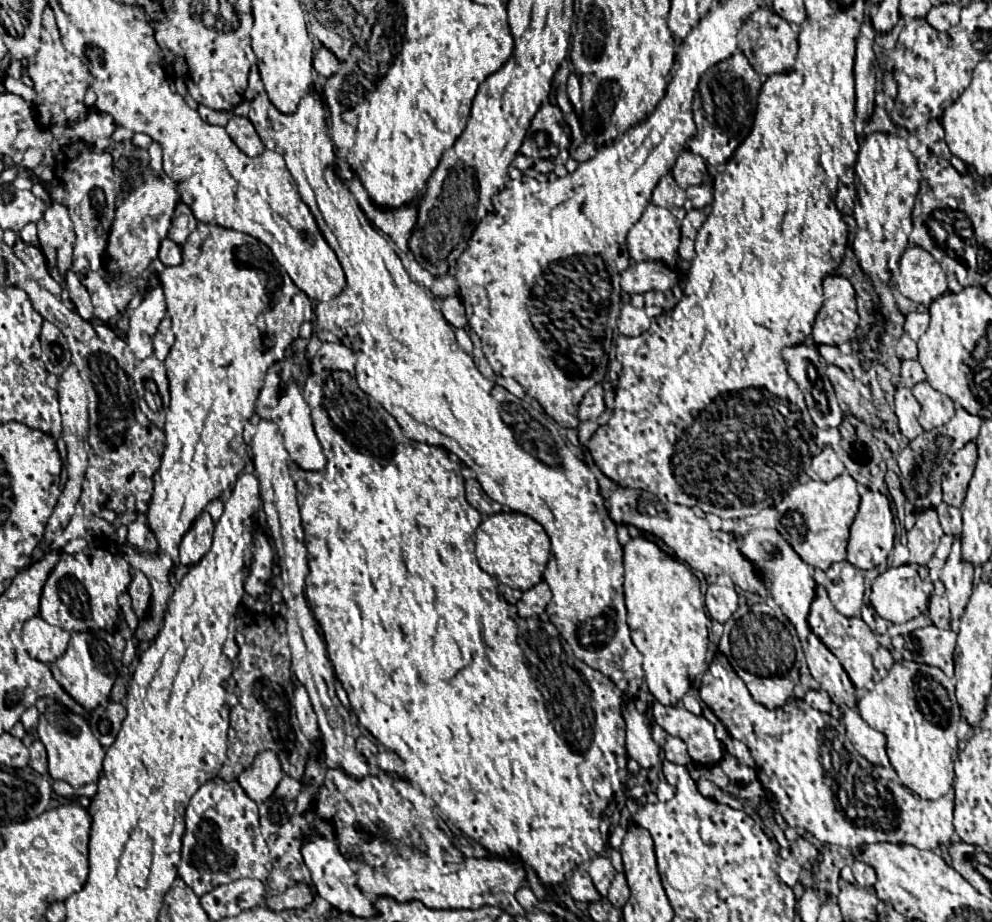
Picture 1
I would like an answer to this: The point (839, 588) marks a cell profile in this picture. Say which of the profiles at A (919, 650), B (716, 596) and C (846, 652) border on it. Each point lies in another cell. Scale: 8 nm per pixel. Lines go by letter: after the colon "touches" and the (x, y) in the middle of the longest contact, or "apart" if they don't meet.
A: apart
B: apart
C: touches (838, 610)

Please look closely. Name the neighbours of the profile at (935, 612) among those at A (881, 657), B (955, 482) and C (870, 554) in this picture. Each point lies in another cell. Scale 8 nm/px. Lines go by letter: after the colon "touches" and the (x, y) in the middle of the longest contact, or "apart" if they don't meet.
A: apart
B: apart
C: apart

